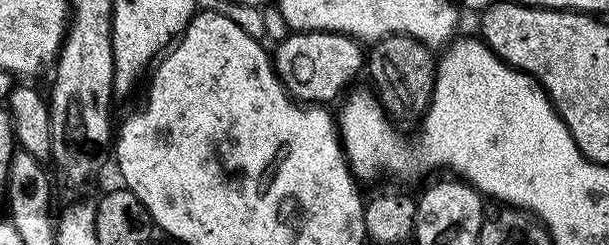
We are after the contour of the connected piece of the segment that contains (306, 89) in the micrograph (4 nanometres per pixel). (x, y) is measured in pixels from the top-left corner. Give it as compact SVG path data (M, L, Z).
M297 31L288 36L276 45L275 51L273 47L275 72L292 99L304 105L331 105L352 86L350 83L358 77L359 70L364 70L364 48L359 40L349 35L332 31Z

